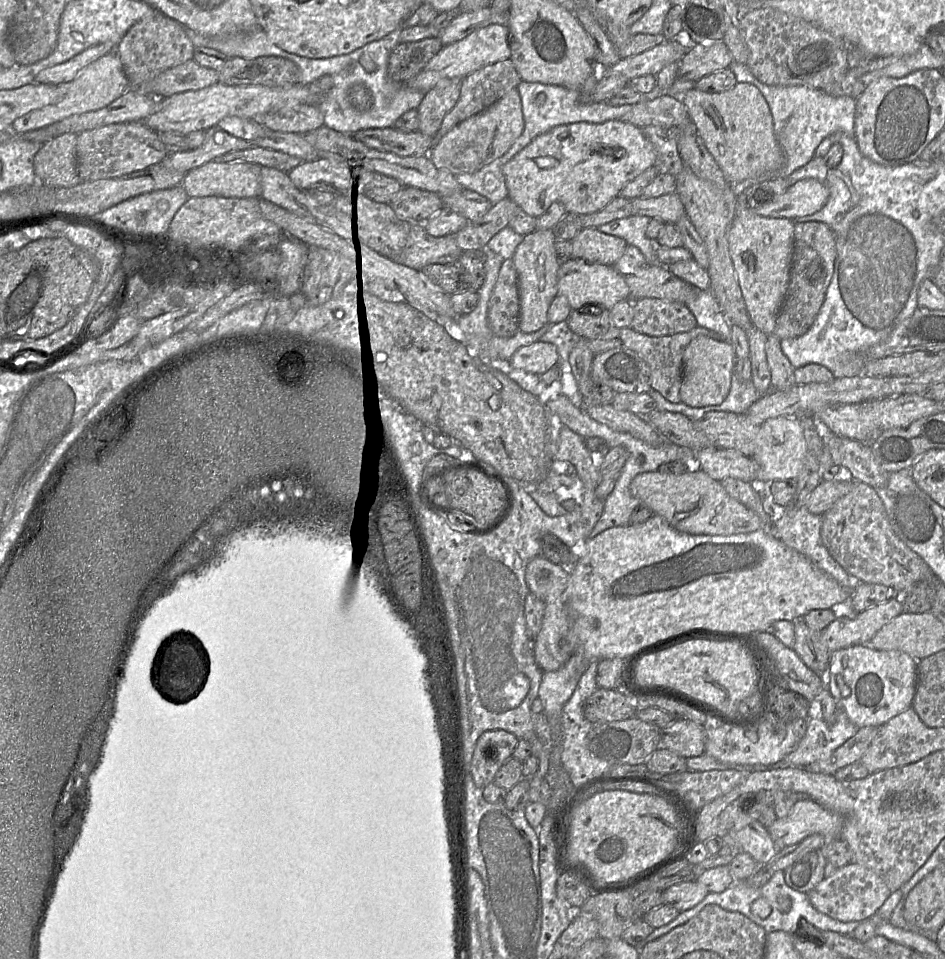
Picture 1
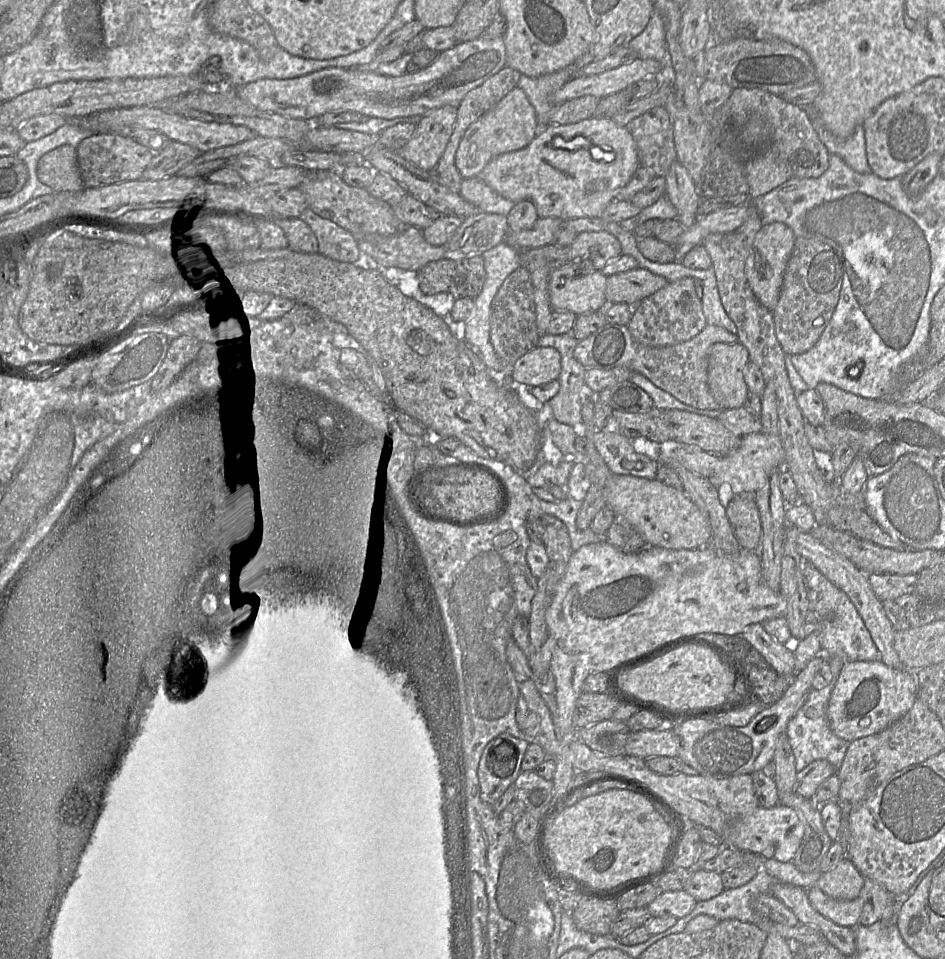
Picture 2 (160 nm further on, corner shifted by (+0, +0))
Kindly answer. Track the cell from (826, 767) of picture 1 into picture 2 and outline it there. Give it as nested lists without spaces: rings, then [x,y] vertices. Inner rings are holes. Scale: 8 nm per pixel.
[[[816,760],[797,772],[795,793],[805,799],[814,799],[818,787],[835,774],[837,769],[830,762]]]

